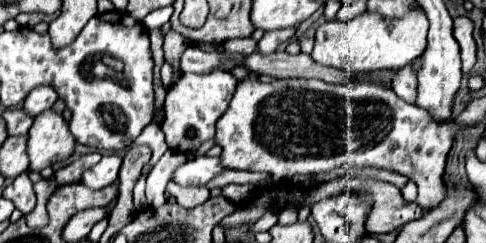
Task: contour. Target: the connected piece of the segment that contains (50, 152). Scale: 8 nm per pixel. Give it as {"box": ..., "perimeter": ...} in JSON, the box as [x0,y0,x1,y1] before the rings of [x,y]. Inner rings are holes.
{"box":[26,110,74,172],"perimeter":[[[46,110],[34,118],[26,146],[30,170],[40,172],[74,152],[74,136],[68,130],[68,122],[64,122],[60,114]]]}

